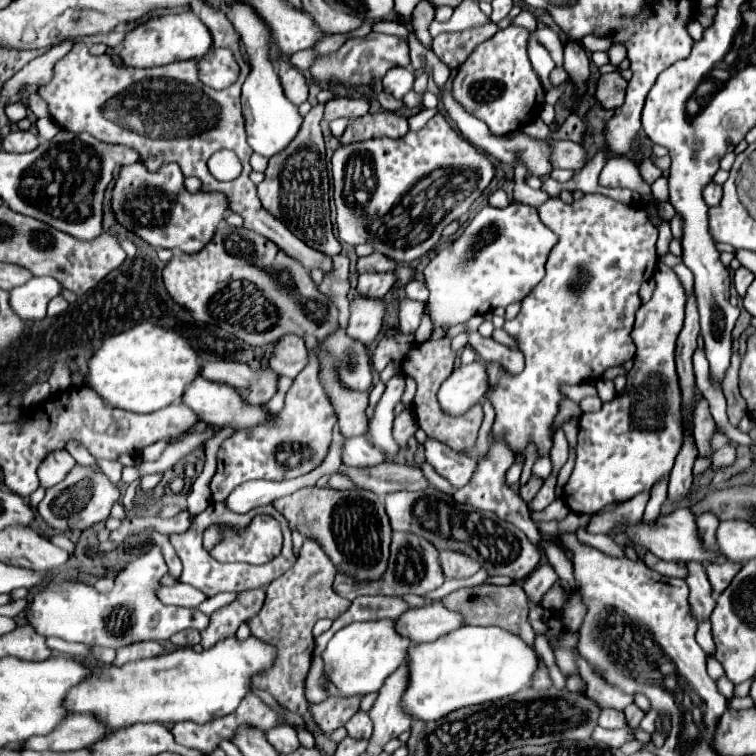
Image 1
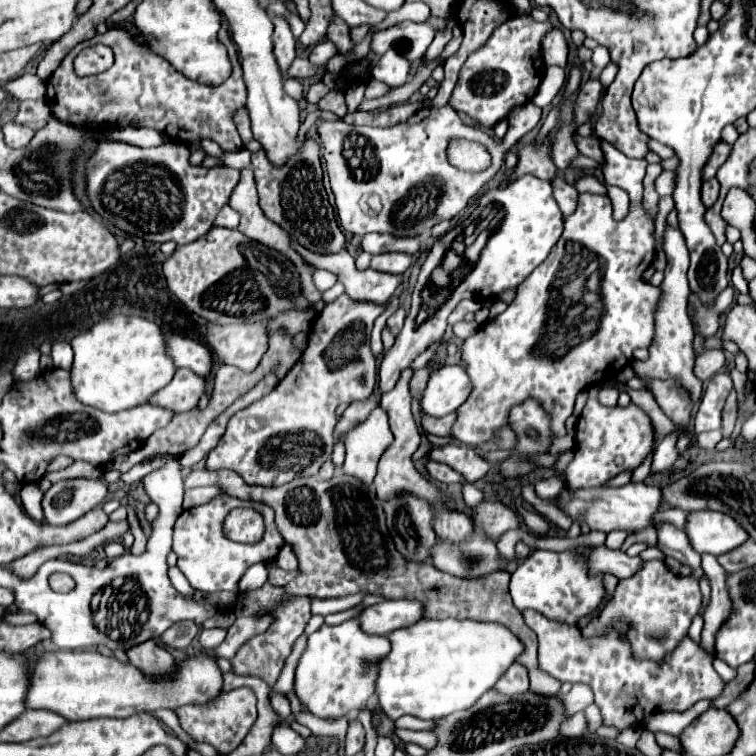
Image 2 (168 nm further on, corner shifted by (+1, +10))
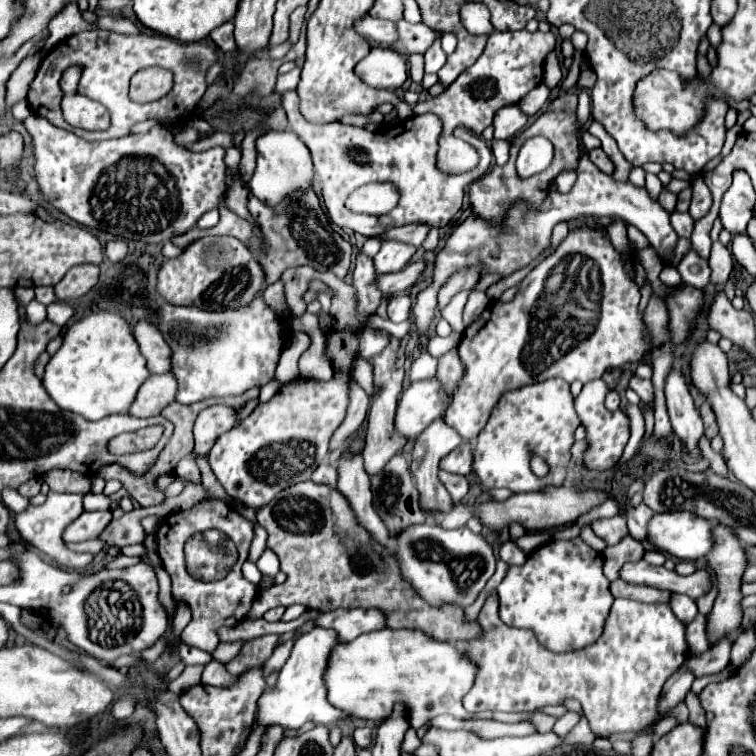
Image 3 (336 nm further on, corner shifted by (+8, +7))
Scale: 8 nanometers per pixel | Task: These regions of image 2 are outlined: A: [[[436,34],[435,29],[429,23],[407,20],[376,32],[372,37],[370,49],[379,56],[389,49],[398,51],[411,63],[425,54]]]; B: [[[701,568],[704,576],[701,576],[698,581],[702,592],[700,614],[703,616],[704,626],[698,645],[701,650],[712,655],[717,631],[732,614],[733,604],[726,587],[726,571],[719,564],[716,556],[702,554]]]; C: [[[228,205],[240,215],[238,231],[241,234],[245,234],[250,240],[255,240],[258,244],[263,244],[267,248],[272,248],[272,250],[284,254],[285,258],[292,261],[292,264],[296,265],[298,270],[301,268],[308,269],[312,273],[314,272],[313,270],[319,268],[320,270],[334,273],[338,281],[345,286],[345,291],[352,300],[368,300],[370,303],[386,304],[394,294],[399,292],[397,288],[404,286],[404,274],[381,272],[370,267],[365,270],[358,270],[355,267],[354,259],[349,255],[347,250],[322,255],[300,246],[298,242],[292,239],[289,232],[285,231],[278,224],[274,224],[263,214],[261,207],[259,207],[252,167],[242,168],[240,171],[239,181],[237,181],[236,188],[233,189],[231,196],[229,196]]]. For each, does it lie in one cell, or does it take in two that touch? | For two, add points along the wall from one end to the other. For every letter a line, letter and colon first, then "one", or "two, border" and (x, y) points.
A: one
B: two, border (704, 575), (708, 578), (710, 591), (703, 614)
C: two, border (294, 241), (291, 246), (315, 268)

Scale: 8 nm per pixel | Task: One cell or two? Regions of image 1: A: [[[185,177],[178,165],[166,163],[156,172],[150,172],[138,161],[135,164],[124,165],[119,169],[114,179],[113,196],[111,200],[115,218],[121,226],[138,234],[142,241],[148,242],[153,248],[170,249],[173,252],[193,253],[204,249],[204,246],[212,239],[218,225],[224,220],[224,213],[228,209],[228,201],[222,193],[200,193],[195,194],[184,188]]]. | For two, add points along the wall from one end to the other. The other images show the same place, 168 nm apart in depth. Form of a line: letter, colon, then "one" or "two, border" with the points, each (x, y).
A: one

